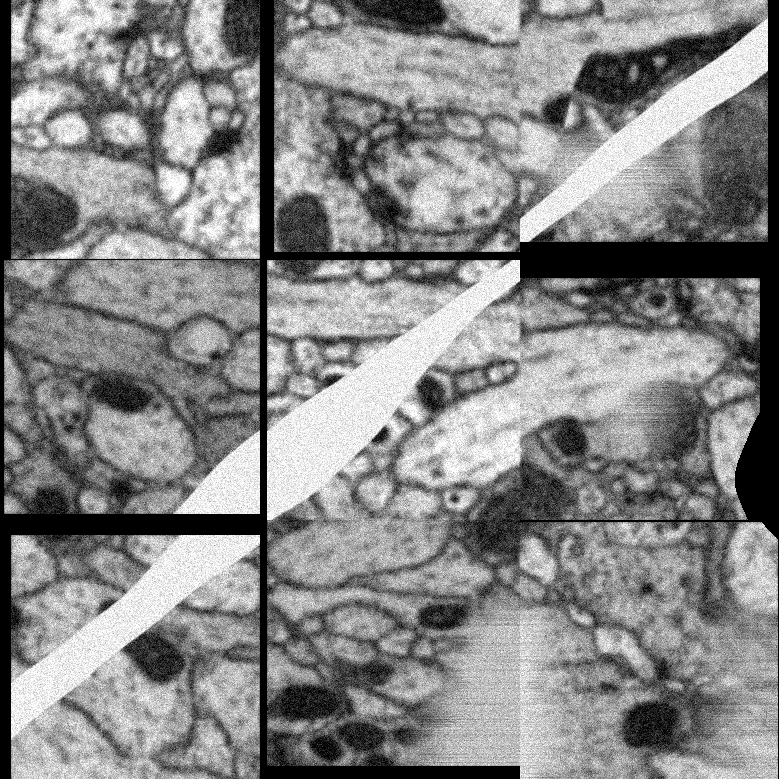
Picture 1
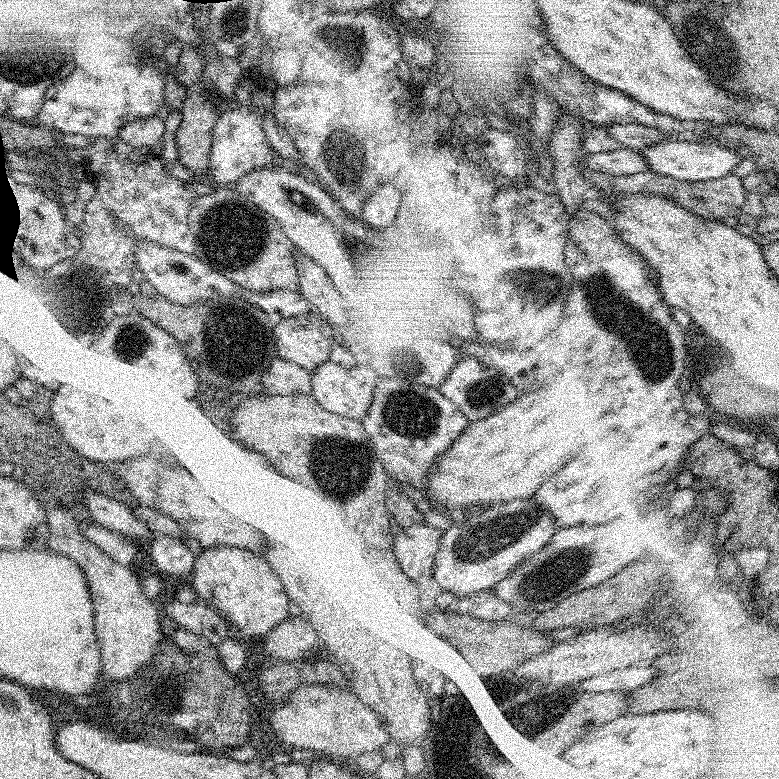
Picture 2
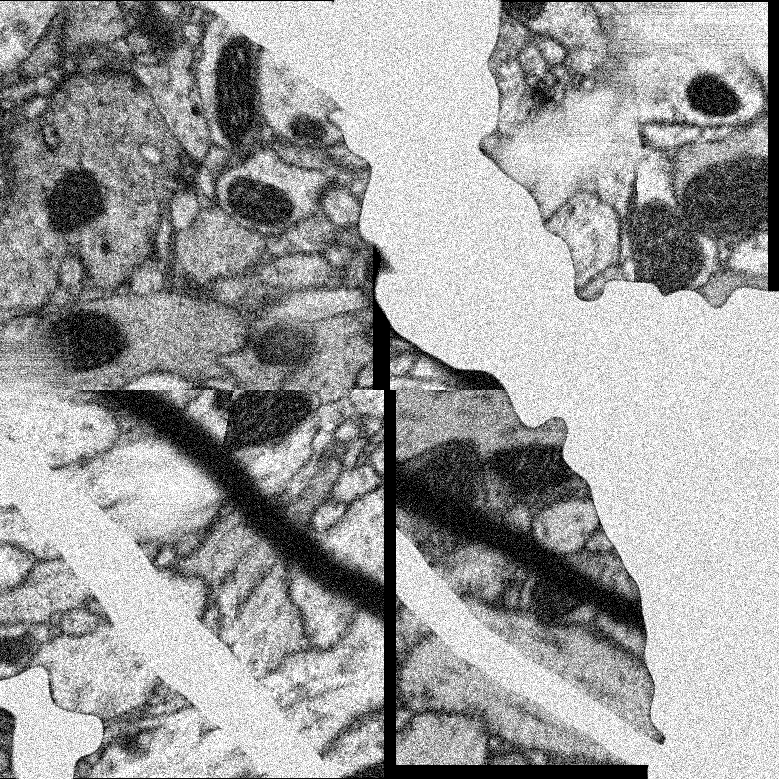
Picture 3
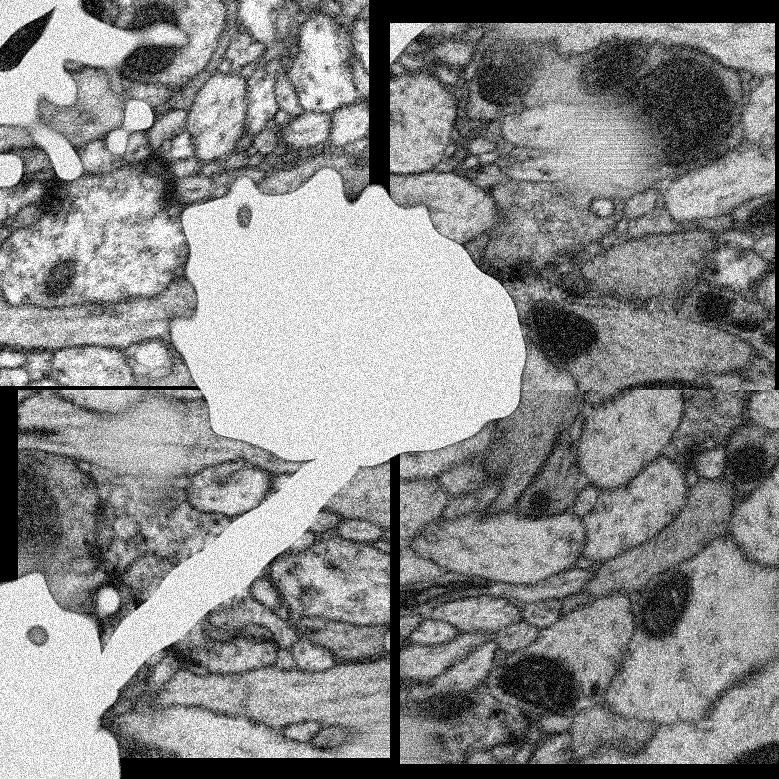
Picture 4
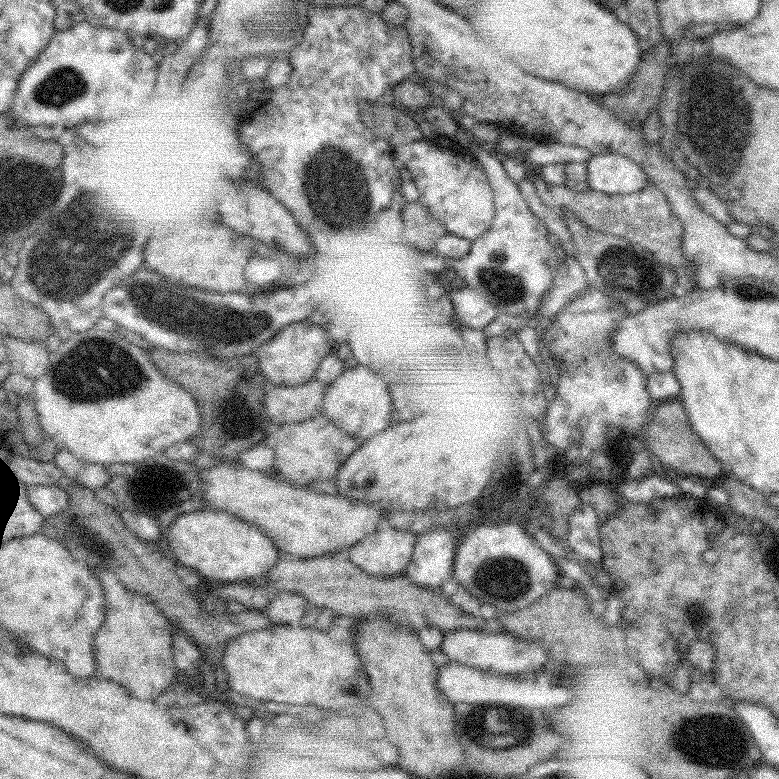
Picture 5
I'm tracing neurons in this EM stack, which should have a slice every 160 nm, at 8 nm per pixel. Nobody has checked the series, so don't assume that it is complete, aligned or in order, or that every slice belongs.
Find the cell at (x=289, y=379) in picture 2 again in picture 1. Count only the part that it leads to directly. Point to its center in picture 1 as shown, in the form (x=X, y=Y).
(x=336, y=498)

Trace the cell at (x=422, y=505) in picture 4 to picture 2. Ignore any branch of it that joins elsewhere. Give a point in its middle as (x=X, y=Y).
(x=338, y=389)

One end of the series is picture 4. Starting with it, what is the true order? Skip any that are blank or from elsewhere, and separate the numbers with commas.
4, 1, 3, 5, 2

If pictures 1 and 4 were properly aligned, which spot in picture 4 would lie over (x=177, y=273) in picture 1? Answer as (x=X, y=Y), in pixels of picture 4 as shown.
(x=188, y=294)

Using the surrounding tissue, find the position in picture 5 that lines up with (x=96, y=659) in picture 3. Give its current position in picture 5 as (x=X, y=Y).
(x=267, y=646)

